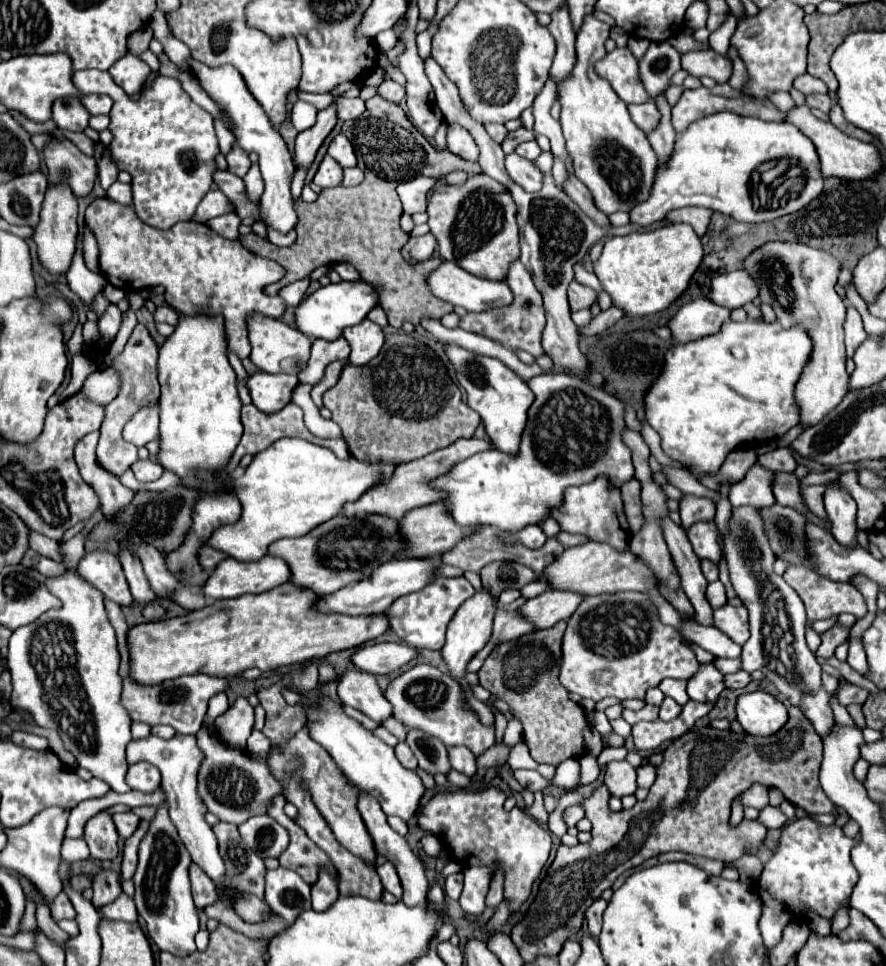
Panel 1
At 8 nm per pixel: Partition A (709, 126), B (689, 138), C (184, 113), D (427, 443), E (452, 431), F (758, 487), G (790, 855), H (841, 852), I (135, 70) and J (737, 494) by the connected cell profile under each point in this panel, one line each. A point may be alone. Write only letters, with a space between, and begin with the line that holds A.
A B
C
D E
F J
G H
I

